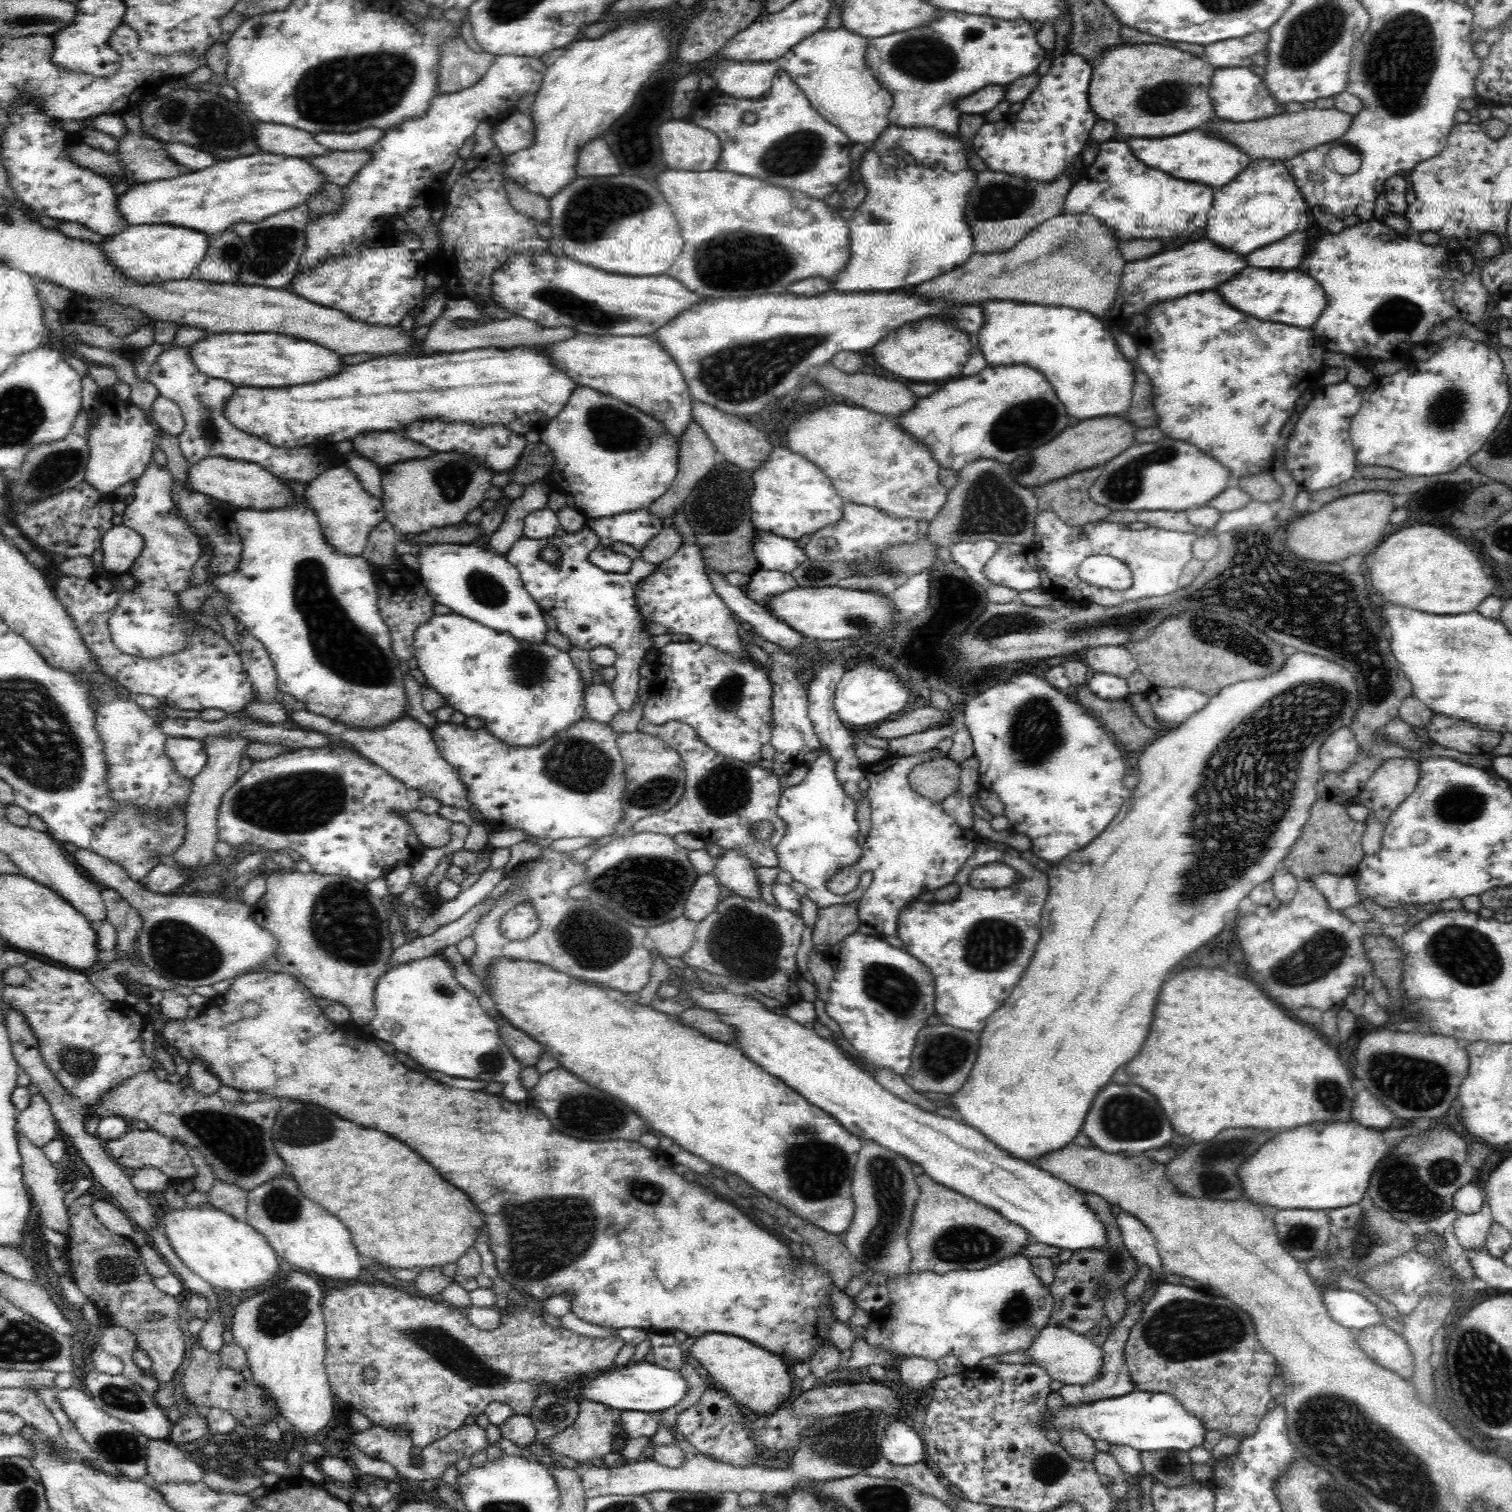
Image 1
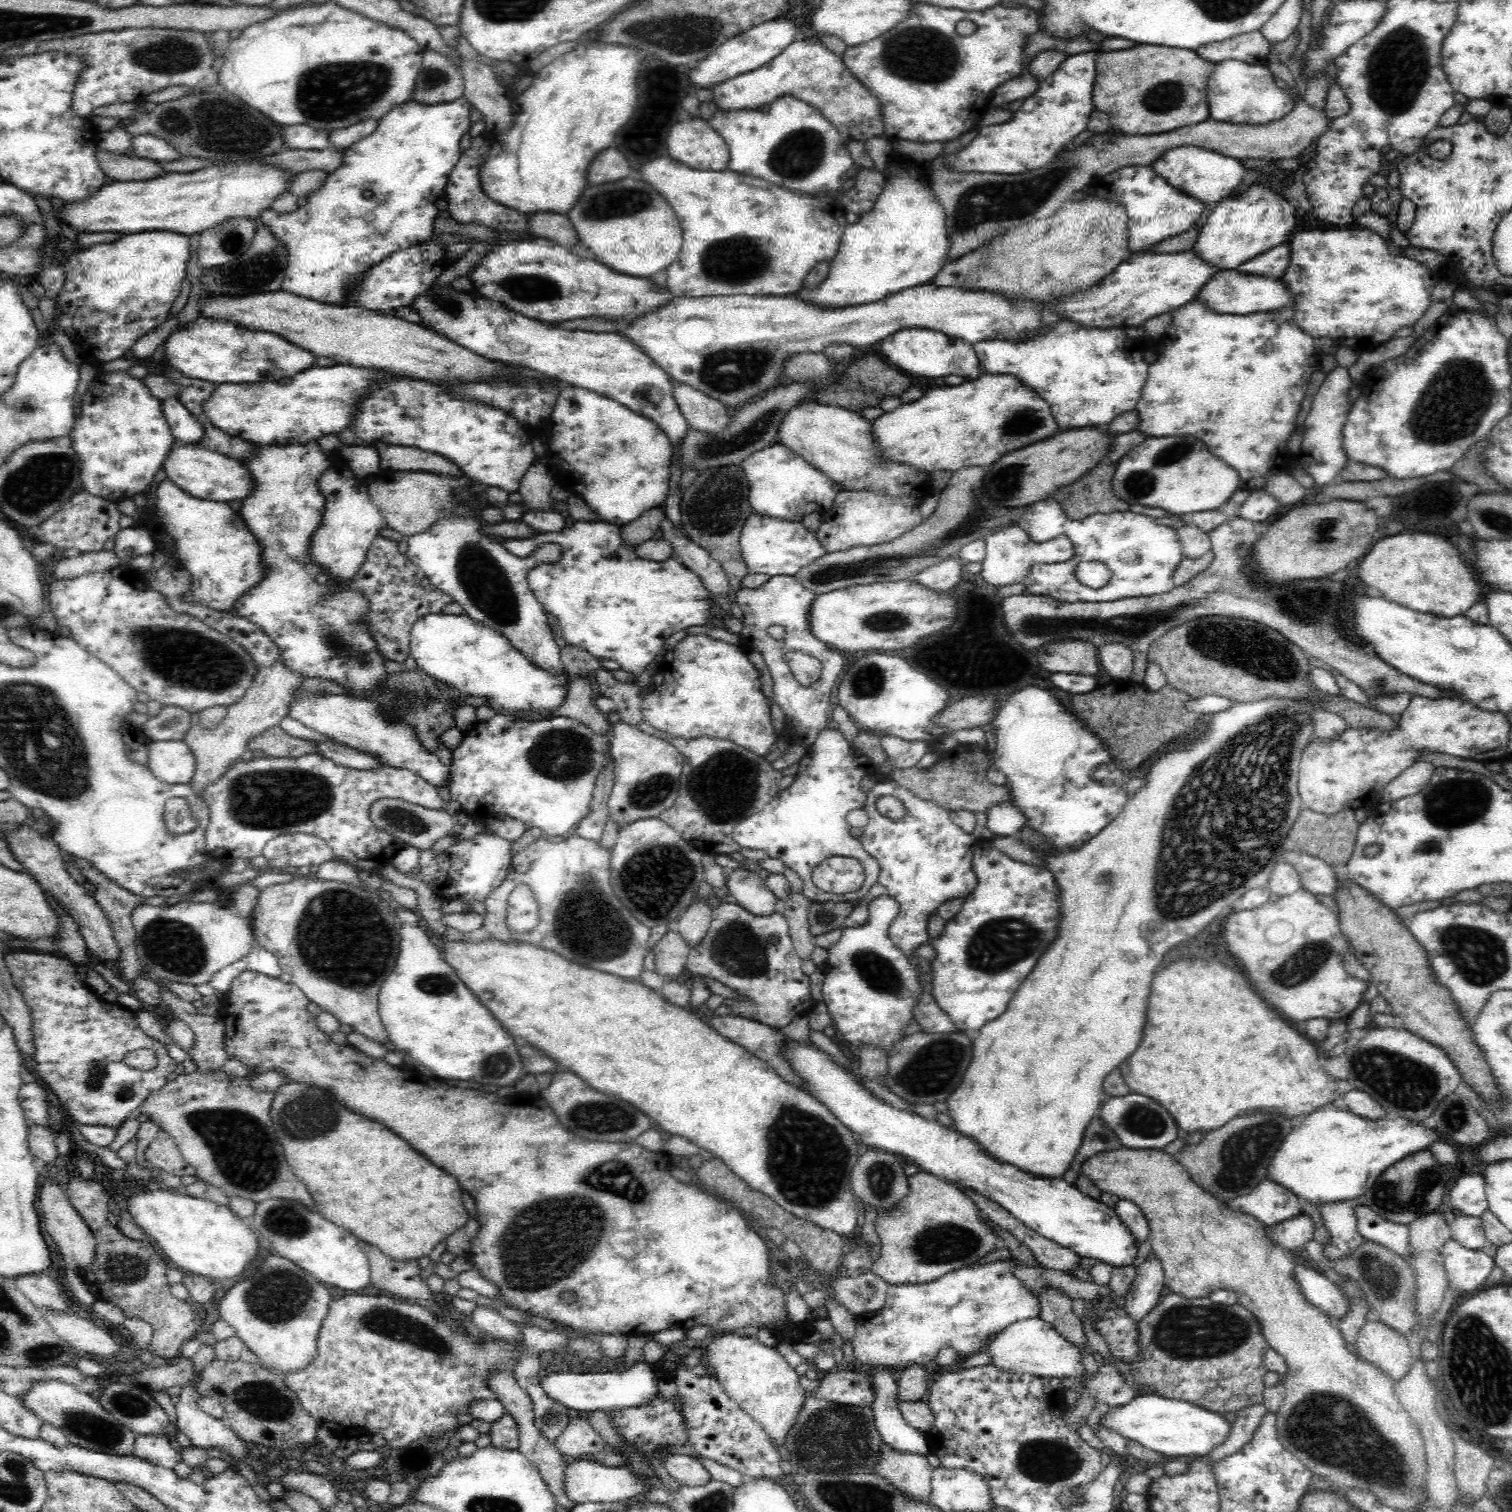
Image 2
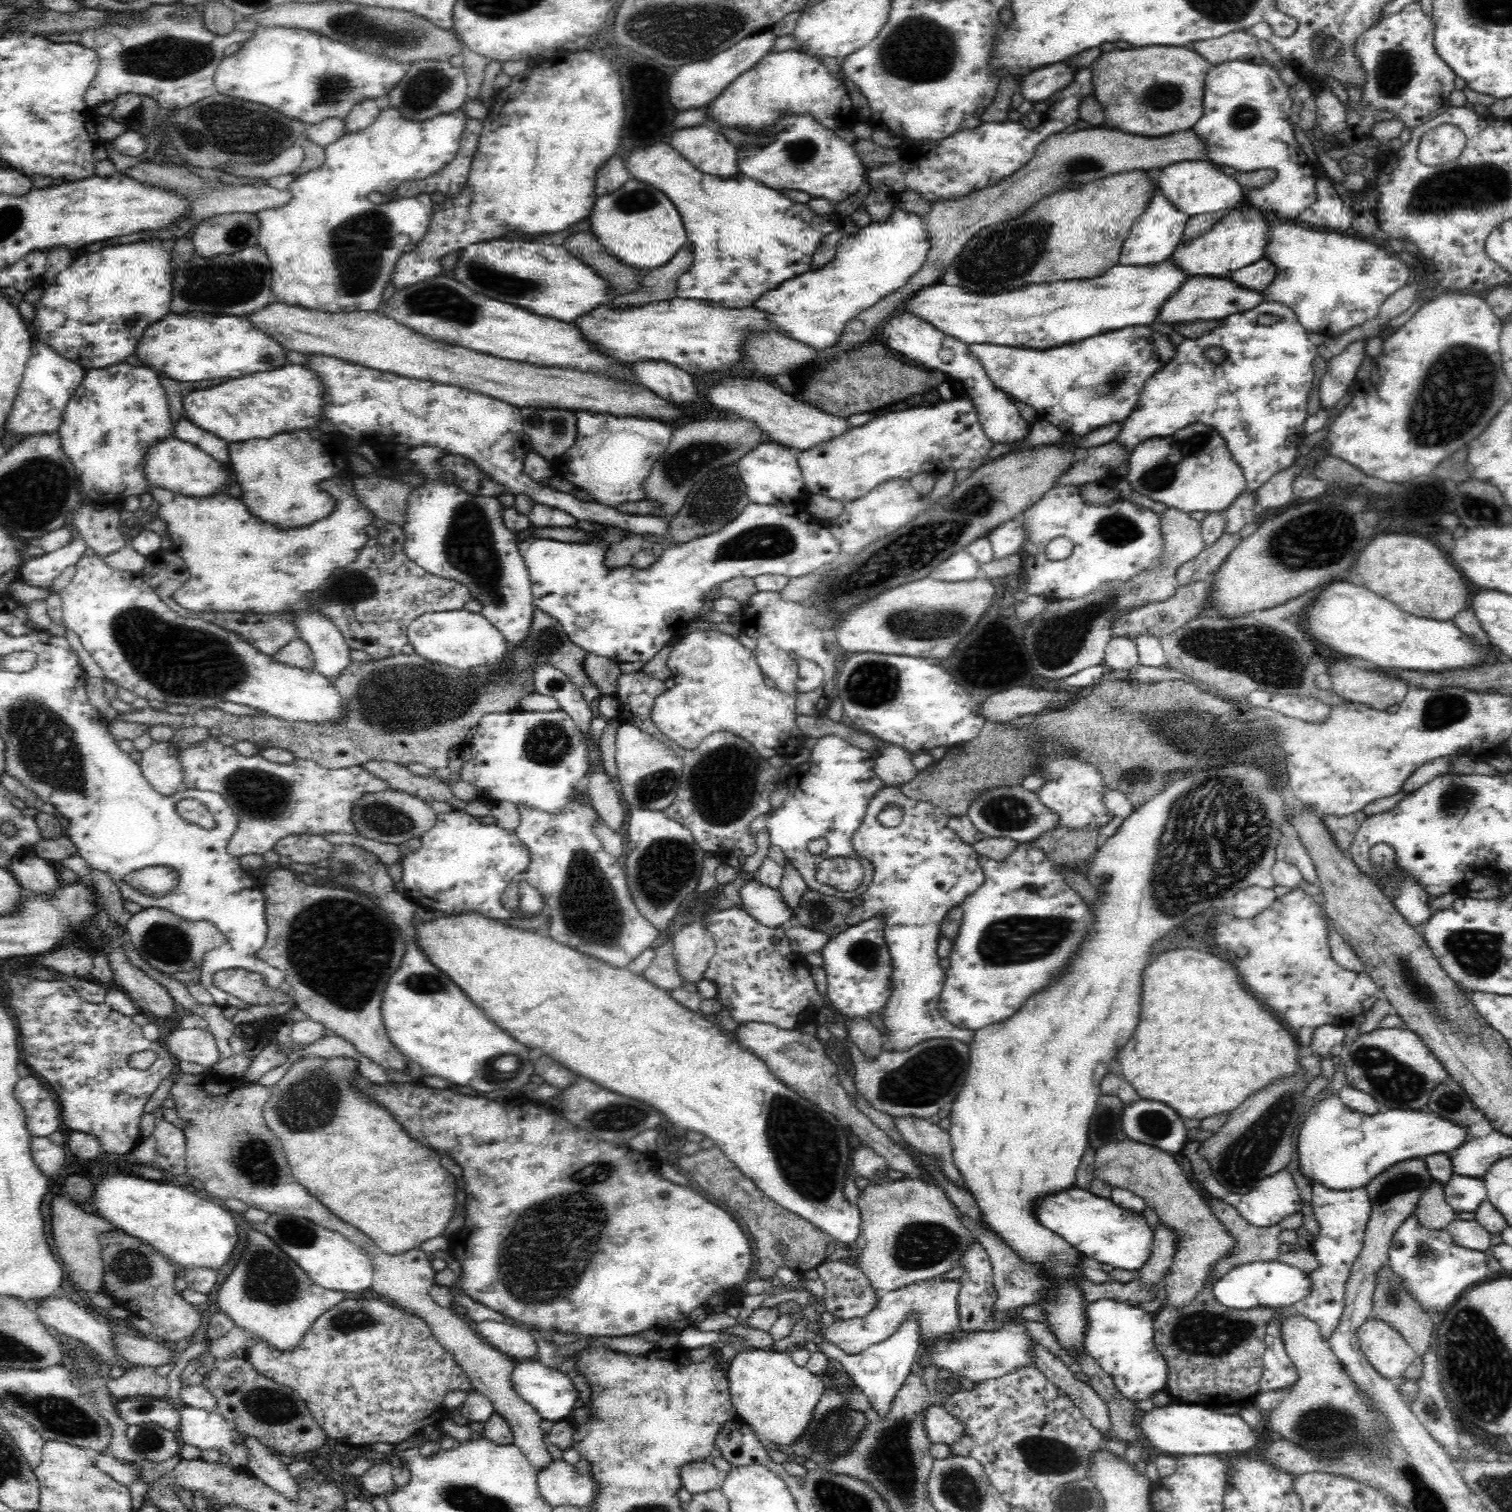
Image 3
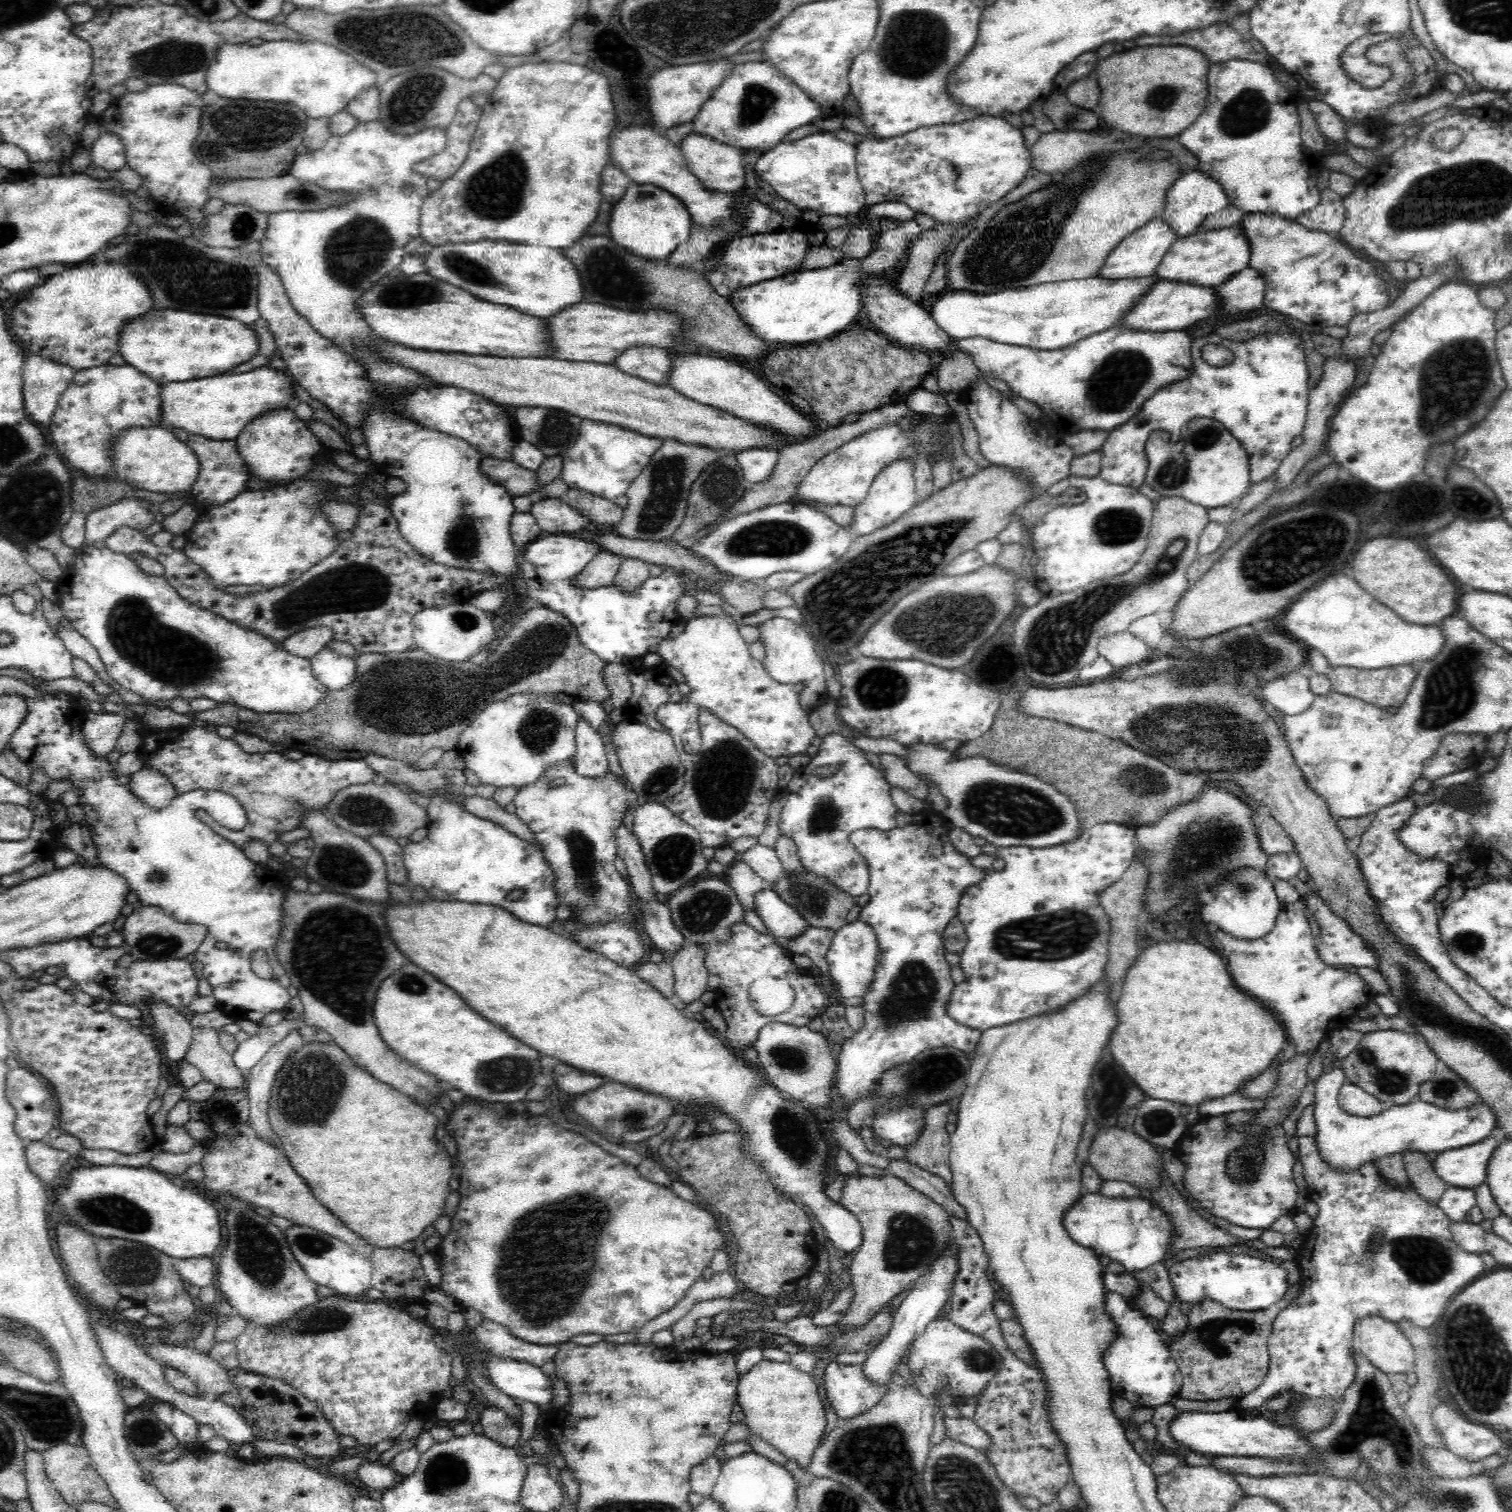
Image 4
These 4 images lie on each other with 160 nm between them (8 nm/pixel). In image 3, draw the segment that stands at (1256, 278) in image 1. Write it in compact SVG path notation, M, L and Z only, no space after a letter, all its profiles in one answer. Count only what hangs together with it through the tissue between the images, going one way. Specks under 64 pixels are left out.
M1196 275L1196 278L1185 281L1183 285L1167 301L1157 314L1158 320L1170 324L1176 320L1192 322L1192 320L1222 320L1232 314L1252 310L1264 303L1263 290L1248 292L1249 288L1240 288L1232 284L1231 278L1216 278L1215 276Z

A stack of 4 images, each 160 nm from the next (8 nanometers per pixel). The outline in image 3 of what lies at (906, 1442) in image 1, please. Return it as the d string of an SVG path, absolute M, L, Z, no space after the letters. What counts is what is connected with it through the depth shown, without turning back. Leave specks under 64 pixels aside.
M910 1313L890 1338L878 1344L866 1347L860 1354L849 1355L835 1344L826 1340L817 1343L818 1350L822 1351L829 1359L836 1359L842 1363L847 1374L854 1384L868 1397L871 1404L870 1415L874 1418L883 1418L889 1412L892 1401L901 1389L907 1376L916 1369L915 1359L919 1355L920 1331L918 1313Z

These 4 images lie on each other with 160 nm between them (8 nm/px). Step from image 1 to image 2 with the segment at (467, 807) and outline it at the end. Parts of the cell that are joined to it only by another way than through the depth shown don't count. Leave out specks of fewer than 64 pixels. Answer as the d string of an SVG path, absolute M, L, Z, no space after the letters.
M300 690L293 697L288 716L332 741L370 755L382 766L412 771L437 789L449 786L451 768L421 746L413 728L408 724L388 724L388 721L380 716L379 708L376 708L373 701L353 696L308 693L306 690Z

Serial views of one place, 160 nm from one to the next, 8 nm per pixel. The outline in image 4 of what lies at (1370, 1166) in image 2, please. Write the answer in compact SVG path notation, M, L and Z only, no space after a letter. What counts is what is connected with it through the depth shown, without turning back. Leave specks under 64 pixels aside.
M1334 1067L1331 1071L1324 1073L1316 1082L1315 1098L1312 1104L1315 1105L1316 1138L1315 1145L1319 1149L1319 1156L1327 1162L1332 1169L1342 1173L1351 1173L1358 1166L1365 1165L1366 1162L1376 1162L1382 1157L1398 1156L1406 1151L1424 1154L1454 1150L1476 1144L1480 1140L1486 1139L1492 1129L1496 1129L1495 1113L1483 1102L1471 1105L1468 1109L1443 1109L1436 1105L1424 1101L1412 1101L1407 1105L1394 1105L1389 1109L1382 1110L1370 1118L1354 1117L1346 1112L1339 1103L1341 1087L1346 1084L1345 1072L1343 1069Z

